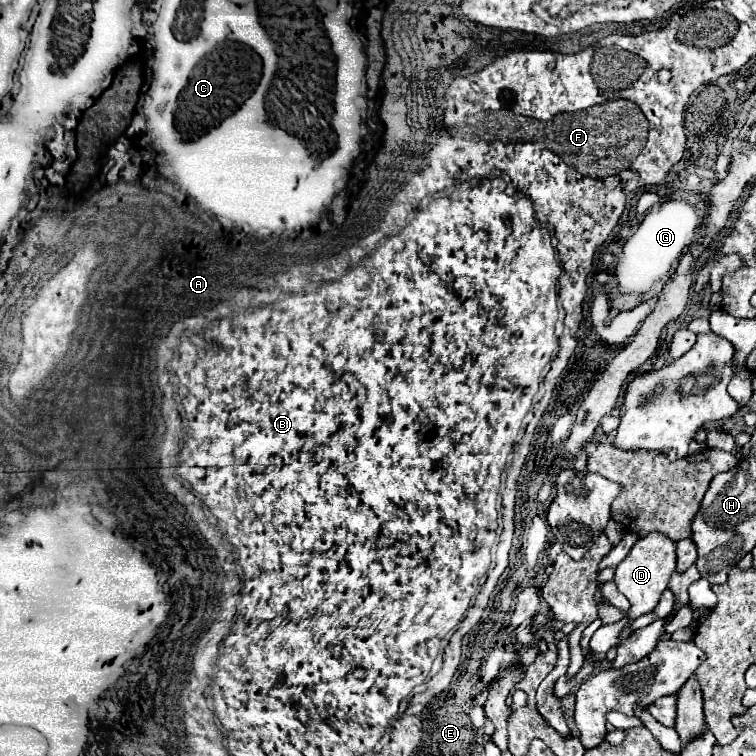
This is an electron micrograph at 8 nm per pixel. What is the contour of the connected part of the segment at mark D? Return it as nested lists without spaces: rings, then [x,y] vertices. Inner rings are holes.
[[[648,533],[646,537],[640,537],[634,547],[630,549],[628,557],[618,563],[614,583],[618,585],[620,593],[624,593],[630,601],[630,611],[628,611],[628,621],[632,623],[644,613],[654,611],[658,605],[662,593],[670,585],[670,577],[676,571],[676,543],[668,539],[664,533]]]

